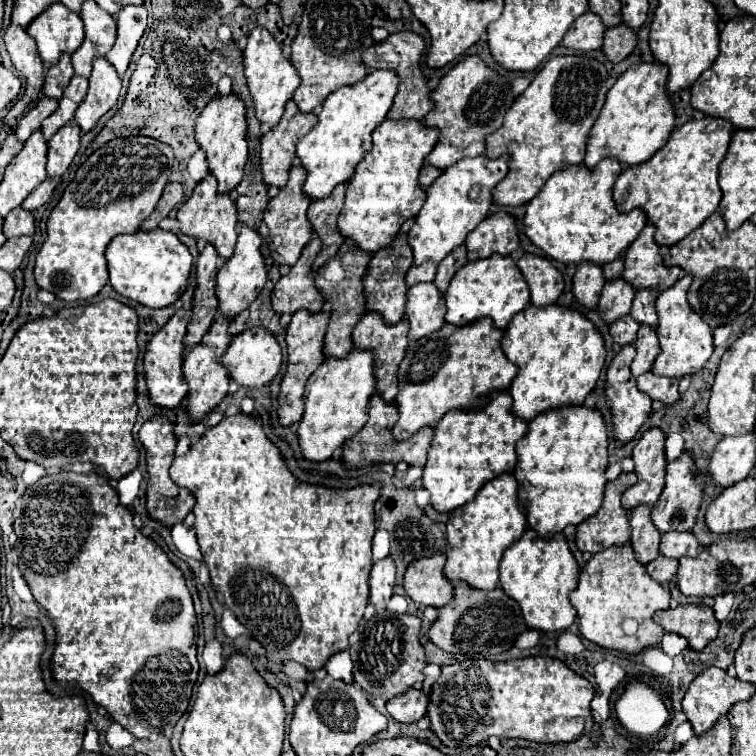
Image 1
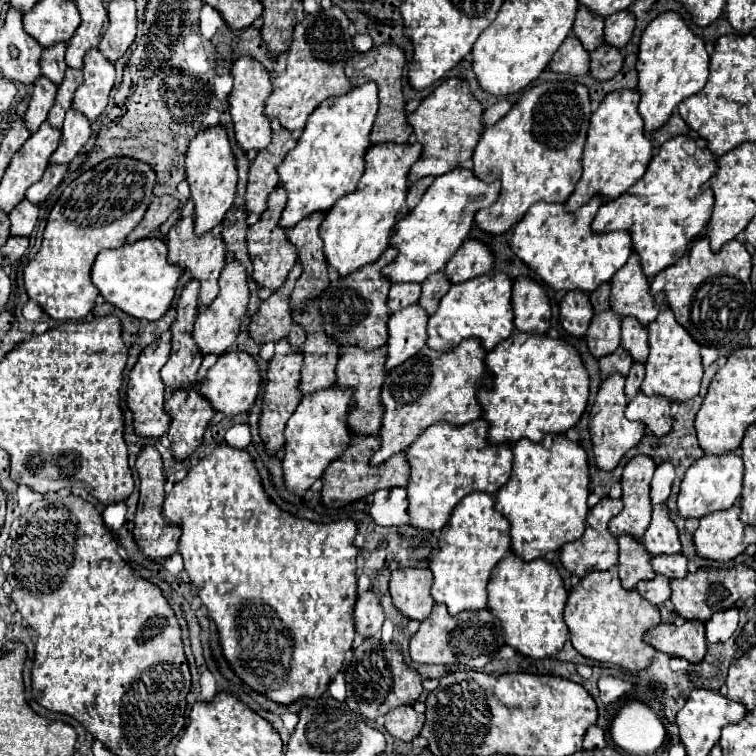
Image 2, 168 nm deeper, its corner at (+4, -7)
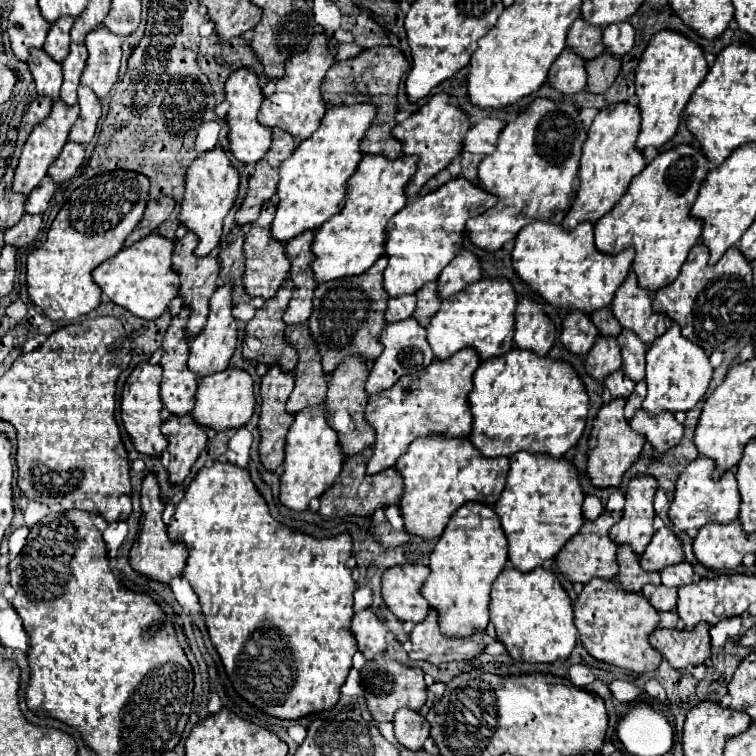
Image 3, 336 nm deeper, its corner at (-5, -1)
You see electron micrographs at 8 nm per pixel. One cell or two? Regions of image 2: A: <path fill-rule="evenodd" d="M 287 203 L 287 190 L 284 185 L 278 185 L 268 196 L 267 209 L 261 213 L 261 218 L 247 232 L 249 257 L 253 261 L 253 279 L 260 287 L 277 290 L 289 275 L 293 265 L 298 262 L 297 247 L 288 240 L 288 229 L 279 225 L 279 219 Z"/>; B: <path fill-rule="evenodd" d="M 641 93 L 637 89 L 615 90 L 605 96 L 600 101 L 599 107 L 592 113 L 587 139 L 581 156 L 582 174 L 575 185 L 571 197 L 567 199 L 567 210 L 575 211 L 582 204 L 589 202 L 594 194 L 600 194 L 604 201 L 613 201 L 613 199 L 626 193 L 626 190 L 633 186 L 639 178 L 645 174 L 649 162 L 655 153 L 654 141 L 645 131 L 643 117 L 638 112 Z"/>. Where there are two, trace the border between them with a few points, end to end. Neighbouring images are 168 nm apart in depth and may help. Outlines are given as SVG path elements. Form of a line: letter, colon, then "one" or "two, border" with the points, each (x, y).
A: one
B: one

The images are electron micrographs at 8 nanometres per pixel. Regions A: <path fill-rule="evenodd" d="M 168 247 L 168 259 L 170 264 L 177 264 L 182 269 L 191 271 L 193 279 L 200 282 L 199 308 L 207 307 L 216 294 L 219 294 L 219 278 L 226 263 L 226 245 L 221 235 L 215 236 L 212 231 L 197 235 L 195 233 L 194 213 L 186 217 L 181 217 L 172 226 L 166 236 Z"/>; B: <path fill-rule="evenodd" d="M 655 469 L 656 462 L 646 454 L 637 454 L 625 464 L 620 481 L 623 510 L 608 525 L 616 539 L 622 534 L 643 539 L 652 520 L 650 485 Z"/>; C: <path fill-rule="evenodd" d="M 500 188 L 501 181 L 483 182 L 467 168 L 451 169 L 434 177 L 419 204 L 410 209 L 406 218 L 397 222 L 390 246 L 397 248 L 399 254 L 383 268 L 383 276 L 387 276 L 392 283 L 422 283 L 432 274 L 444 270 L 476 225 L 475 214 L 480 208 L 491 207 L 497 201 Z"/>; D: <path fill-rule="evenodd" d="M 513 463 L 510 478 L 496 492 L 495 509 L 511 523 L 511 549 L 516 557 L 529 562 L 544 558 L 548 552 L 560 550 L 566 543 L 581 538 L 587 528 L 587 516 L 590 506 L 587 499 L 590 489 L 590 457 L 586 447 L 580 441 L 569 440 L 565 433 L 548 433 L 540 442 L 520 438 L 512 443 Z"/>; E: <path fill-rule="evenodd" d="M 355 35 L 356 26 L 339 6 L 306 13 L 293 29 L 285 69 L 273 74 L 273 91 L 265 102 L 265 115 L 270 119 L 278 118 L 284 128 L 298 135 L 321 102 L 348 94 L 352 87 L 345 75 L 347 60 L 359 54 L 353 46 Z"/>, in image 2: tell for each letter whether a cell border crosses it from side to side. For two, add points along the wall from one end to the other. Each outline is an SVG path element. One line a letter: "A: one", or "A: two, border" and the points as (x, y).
A: one
B: one
C: one
D: one
E: one

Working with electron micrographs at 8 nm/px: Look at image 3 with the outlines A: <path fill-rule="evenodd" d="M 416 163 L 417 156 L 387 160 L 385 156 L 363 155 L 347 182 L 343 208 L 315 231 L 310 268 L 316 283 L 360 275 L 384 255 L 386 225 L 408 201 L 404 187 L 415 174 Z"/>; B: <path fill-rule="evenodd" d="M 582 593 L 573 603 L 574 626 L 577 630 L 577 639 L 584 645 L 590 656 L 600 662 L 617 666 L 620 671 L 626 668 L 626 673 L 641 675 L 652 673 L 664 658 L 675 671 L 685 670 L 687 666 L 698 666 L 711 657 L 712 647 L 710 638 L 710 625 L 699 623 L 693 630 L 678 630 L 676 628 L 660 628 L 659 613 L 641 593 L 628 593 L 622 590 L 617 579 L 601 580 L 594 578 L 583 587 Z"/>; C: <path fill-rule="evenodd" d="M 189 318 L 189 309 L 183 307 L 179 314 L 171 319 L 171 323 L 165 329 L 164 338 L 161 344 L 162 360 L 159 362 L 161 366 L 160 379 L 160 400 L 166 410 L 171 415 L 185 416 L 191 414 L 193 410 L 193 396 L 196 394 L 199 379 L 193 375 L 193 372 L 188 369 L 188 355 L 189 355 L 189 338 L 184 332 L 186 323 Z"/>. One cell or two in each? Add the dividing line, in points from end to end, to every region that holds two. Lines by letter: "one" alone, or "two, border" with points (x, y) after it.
A: one
B: two, border (659, 627), (656, 627), (649, 634), (648, 641), (663, 657)
C: one

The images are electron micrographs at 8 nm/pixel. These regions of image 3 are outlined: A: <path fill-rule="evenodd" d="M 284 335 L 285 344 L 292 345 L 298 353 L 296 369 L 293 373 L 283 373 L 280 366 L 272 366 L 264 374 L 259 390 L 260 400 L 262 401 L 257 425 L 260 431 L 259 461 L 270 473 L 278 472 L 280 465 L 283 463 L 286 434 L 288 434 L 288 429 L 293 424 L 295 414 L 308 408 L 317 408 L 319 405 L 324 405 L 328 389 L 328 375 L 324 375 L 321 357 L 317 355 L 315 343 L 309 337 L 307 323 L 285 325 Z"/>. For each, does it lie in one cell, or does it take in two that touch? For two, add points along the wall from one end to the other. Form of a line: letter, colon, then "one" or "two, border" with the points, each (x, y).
A: two, border (293, 373), (292, 388), (287, 398), (285, 409), (294, 415)

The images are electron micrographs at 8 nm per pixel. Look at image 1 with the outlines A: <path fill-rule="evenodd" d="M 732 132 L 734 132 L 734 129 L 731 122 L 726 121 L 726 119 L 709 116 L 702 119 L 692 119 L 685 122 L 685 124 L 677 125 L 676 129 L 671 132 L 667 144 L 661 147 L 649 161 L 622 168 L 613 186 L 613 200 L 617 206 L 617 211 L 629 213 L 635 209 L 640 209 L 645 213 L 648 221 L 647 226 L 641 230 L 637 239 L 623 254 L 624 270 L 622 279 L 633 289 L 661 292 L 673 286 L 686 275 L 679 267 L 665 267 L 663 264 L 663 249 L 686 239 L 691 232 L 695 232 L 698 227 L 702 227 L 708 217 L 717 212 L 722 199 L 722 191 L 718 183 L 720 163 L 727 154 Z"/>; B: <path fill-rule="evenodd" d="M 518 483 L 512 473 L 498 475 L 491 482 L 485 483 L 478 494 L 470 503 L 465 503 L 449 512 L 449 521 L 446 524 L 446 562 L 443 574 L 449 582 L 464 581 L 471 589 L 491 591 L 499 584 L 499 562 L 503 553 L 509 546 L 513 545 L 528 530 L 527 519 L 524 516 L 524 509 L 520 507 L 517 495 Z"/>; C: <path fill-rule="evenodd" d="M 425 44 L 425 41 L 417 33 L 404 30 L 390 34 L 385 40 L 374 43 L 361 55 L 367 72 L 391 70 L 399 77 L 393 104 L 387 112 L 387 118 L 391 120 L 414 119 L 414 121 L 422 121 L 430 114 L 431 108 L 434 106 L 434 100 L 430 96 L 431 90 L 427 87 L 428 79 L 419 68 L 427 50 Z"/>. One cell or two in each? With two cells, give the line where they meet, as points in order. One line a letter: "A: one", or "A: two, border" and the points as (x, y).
A: two, border (648, 223), (650, 222), (654, 226), (654, 241), (662, 249)
B: one
C: one

